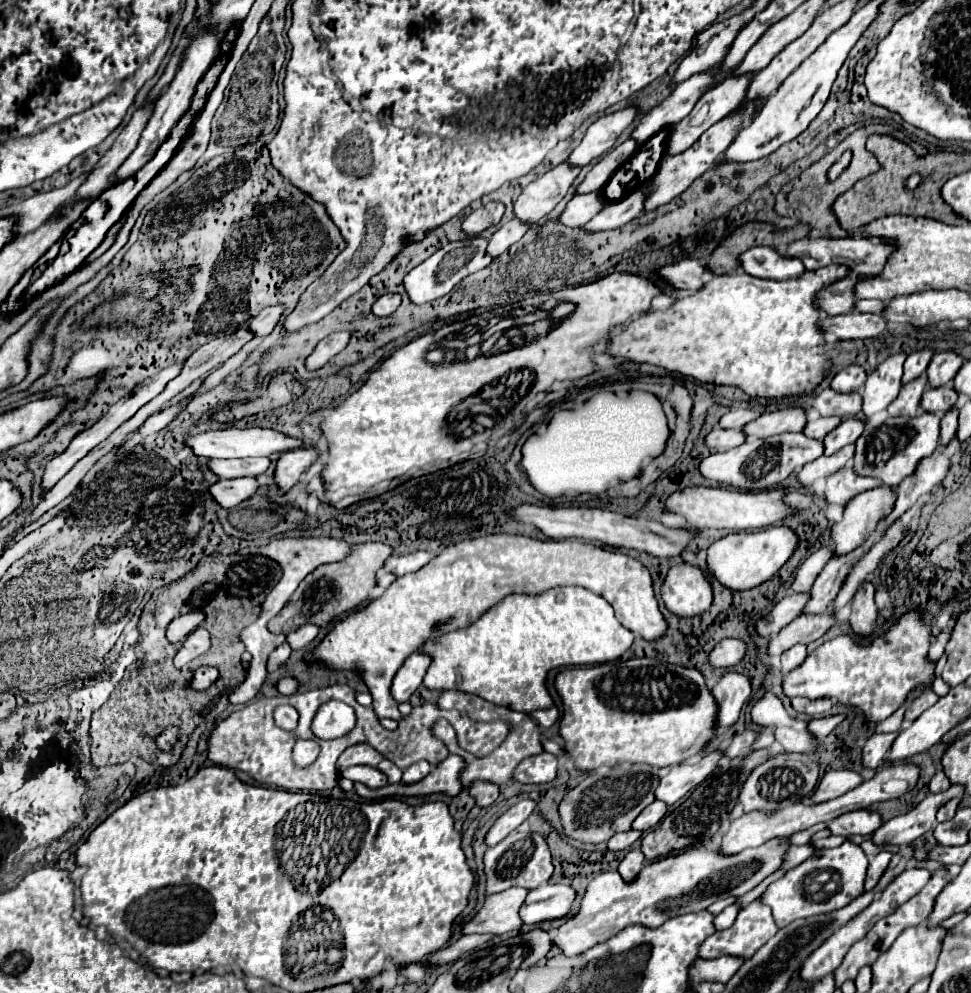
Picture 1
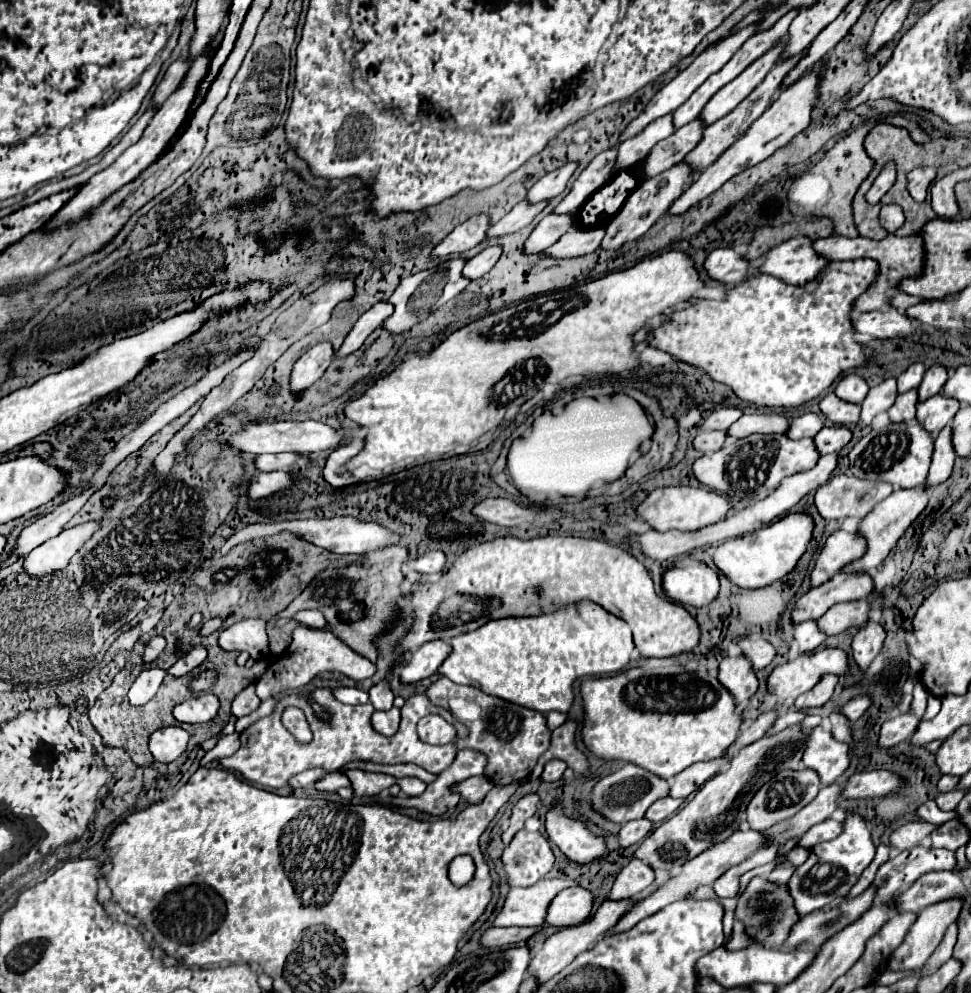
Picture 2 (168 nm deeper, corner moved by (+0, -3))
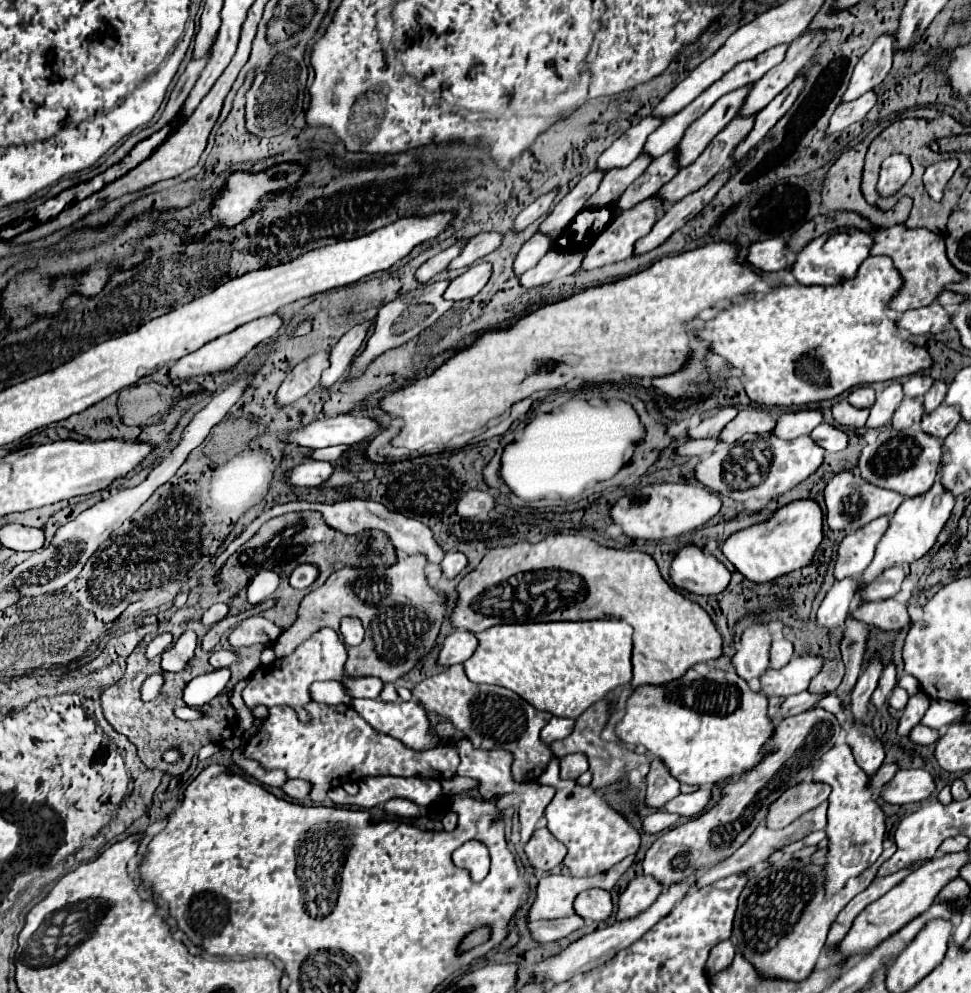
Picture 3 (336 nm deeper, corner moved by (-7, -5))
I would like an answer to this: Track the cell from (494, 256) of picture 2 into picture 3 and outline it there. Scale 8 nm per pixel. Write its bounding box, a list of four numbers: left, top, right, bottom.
[443,263,491,301]

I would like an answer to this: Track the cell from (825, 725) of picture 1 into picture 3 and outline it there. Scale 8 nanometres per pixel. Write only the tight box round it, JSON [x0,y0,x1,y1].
[871,663,897,707]

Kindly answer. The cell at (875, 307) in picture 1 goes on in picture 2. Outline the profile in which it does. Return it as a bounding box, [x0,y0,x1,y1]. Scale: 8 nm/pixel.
[892,293,922,313]

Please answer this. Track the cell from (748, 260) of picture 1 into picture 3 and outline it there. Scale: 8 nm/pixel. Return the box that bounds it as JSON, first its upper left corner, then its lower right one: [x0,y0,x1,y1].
[791,227,873,285]

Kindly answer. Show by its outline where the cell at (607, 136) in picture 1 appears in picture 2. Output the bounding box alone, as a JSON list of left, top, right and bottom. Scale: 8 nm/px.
[528,161,578,203]

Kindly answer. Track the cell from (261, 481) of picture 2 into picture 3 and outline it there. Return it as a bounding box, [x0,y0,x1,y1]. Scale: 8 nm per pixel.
[285,461,333,487]

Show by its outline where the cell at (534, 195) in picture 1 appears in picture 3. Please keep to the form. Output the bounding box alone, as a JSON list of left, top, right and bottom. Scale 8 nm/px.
[447,233,503,271]

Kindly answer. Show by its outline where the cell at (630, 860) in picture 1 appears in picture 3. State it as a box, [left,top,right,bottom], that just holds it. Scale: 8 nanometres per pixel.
[617,875,663,921]

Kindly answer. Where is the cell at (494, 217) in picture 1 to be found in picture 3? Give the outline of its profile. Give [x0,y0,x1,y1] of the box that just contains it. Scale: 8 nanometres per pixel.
[415,241,465,283]

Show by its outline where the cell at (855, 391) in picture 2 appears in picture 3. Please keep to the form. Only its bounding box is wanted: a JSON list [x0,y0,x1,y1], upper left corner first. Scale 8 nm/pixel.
[847,385,875,409]

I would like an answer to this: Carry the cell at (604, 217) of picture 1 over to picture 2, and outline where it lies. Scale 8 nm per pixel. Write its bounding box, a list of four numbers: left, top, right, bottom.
[546,225,604,259]

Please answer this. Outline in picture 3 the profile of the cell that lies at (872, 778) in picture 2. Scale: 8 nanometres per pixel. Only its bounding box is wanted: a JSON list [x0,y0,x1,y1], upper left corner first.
[881,769,935,805]

